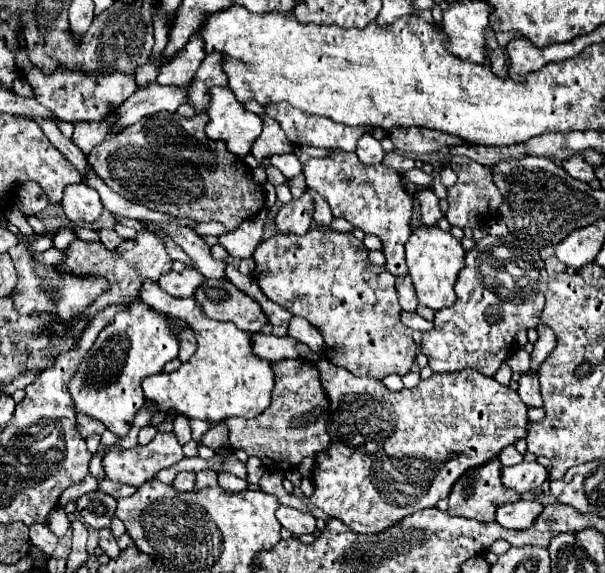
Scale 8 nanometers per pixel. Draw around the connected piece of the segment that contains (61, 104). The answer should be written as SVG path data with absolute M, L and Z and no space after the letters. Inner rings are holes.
M24 50L16 52L16 66L18 66L22 78L32 86L34 98L40 104L44 104L46 108L50 108L60 120L72 122L72 124L102 120L116 106L120 106L128 96L132 96L132 92L138 88L134 82L134 76L122 74L122 72L98 76L98 74L80 74L80 72L72 72L72 70L56 70L56 74L44 76L36 66L32 66L28 62L28 56Z

